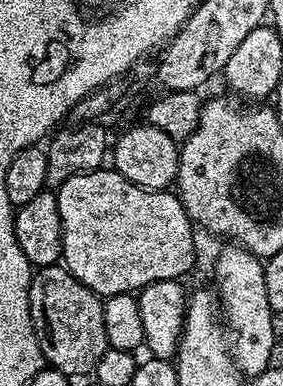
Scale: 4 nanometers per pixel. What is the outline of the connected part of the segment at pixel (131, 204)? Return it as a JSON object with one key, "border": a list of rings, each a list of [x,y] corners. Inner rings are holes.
{"border":[[[103,166],[94,172],[76,174],[56,190],[62,223],[61,263],[97,296],[125,292],[134,294],[152,282],[177,280],[194,264],[195,225],[173,191],[150,192],[128,182],[120,173]]]}

